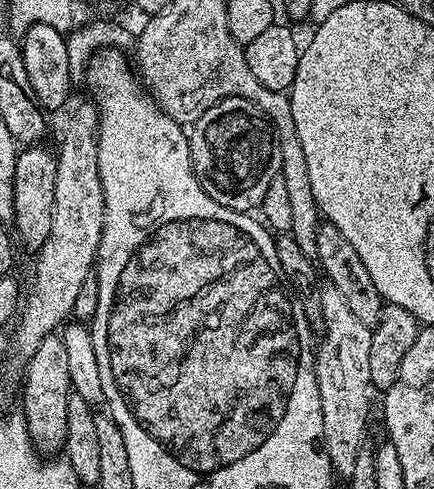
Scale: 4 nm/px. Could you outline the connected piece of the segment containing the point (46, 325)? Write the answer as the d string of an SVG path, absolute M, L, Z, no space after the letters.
M95 102L84 103L68 119L60 151L55 152L56 180L54 181L54 217L50 221L50 237L38 248L36 276L32 279L32 296L23 304L16 327L16 351L27 361L47 335L53 334L73 314L75 301L83 283L93 274L96 254L102 241L104 228L104 190L98 173L98 145L96 133L100 130L100 112Z

